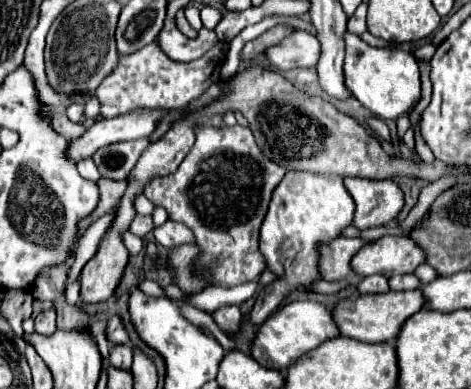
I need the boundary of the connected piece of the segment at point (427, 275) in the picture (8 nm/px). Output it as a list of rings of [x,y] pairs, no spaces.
[[[421,264],[421,266],[415,270],[415,276],[421,280],[421,284],[429,284],[429,282],[435,280],[439,274],[435,274],[435,268],[431,268],[429,264]]]

